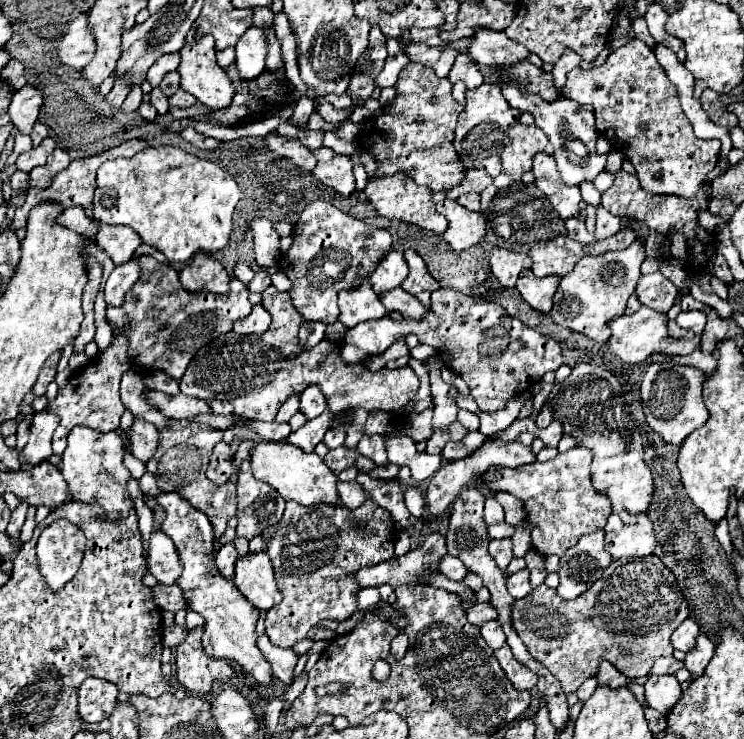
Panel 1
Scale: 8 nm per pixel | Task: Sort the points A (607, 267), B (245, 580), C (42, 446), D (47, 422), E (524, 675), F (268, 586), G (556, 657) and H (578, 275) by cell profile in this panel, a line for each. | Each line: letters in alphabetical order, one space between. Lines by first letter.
A H
B F
C D
E
G

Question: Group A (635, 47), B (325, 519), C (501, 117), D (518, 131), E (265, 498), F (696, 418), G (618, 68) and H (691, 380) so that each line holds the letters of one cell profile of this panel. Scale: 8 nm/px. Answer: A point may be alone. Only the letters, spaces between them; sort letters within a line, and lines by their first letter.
A G
B
C
D
E
F H

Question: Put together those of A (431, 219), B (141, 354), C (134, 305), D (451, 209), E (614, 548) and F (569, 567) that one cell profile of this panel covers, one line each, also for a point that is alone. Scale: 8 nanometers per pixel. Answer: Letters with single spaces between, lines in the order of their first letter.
A
B C
D
E
F

